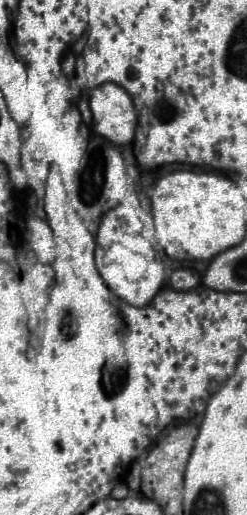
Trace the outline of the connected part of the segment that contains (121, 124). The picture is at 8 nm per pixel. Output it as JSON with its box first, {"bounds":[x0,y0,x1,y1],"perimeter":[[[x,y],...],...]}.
{"bounds":[89,82,137,144],"perimeter":[[[113,82],[101,84],[90,92],[89,105],[93,112],[92,130],[113,144],[133,142],[137,128],[137,110],[129,92]]]}

